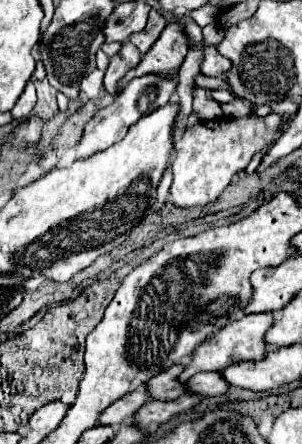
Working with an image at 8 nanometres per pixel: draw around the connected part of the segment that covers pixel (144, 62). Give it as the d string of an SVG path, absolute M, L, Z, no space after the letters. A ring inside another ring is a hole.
M177 22L169 24L159 40L149 48L149 52L141 58L141 62L121 78L121 86L117 86L117 94L129 84L131 78L155 74L155 76L175 76L187 56L187 36L181 32L181 26Z

